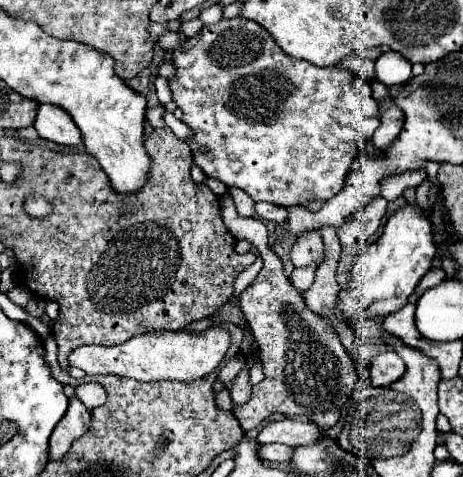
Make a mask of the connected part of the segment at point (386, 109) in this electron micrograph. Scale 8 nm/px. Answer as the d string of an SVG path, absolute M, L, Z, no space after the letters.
M373 80L371 82L371 90L373 90L373 98L377 100L379 106L379 128L373 134L373 144L379 150L385 150L401 132L403 128L403 110L399 110L399 106L395 106L393 98L389 96L387 86L381 80Z

